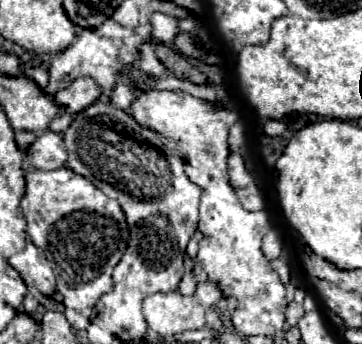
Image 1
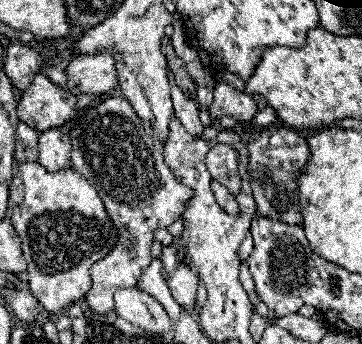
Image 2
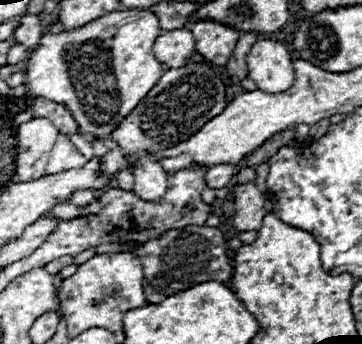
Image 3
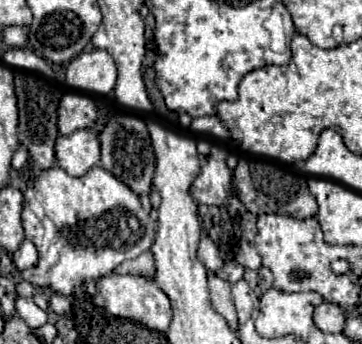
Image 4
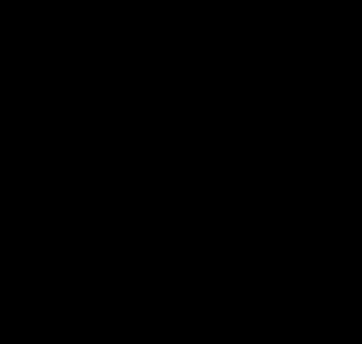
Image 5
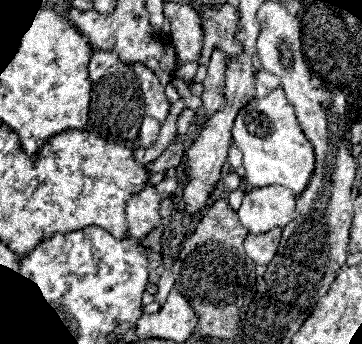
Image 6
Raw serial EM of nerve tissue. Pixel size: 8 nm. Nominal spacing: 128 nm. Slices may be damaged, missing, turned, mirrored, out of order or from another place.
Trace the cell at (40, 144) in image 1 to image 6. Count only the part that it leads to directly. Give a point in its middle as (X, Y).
(261, 209)

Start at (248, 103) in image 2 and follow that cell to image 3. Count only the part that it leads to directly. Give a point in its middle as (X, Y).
(249, 207)

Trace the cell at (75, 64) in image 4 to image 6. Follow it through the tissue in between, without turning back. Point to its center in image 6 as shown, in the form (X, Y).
(175, 320)

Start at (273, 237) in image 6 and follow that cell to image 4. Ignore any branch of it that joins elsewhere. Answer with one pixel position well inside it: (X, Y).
(77, 111)

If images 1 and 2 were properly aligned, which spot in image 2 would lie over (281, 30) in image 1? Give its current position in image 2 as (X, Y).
(321, 43)

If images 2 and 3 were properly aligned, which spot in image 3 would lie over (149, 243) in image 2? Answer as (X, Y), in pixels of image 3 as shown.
(101, 150)

